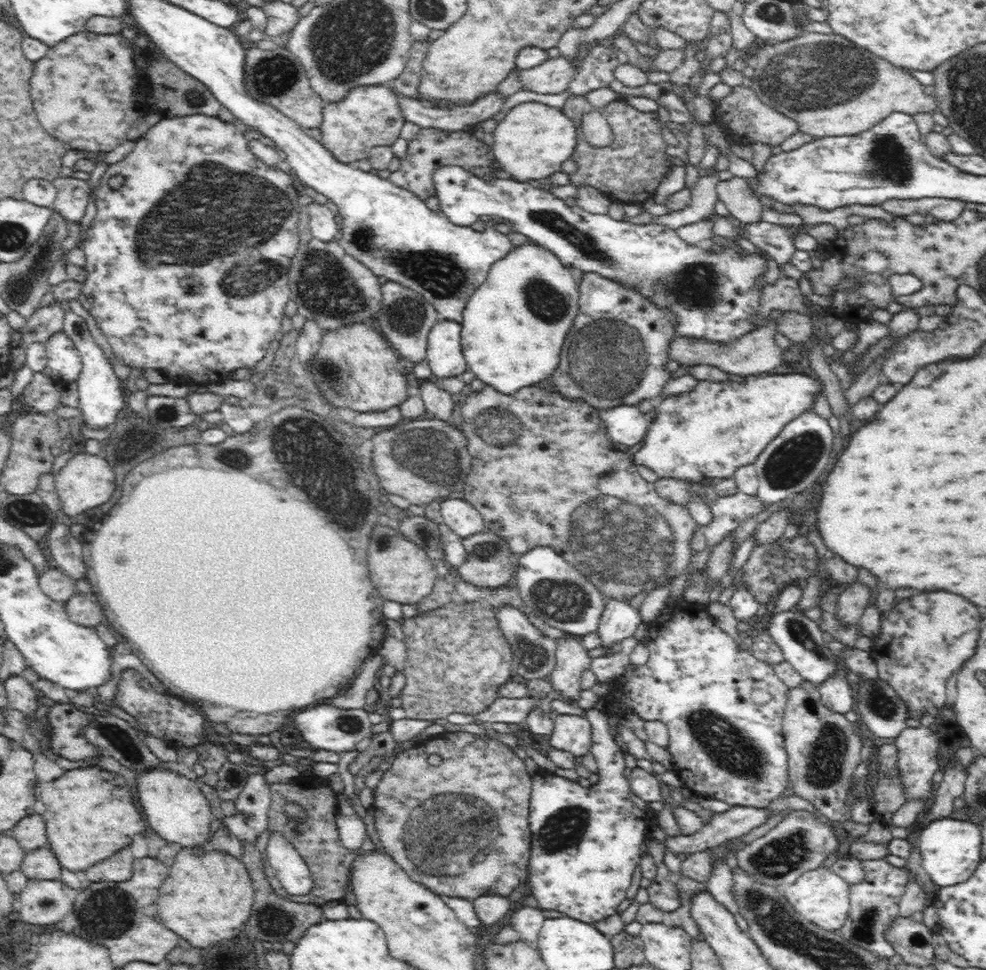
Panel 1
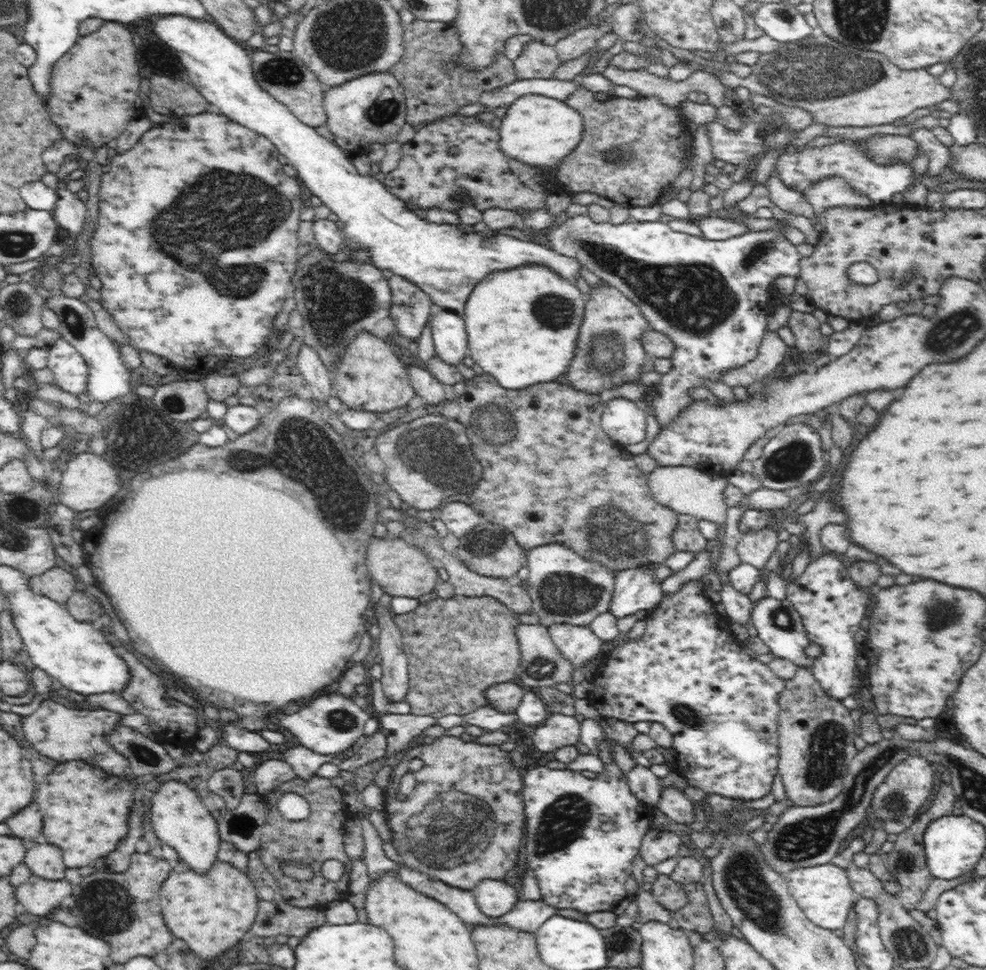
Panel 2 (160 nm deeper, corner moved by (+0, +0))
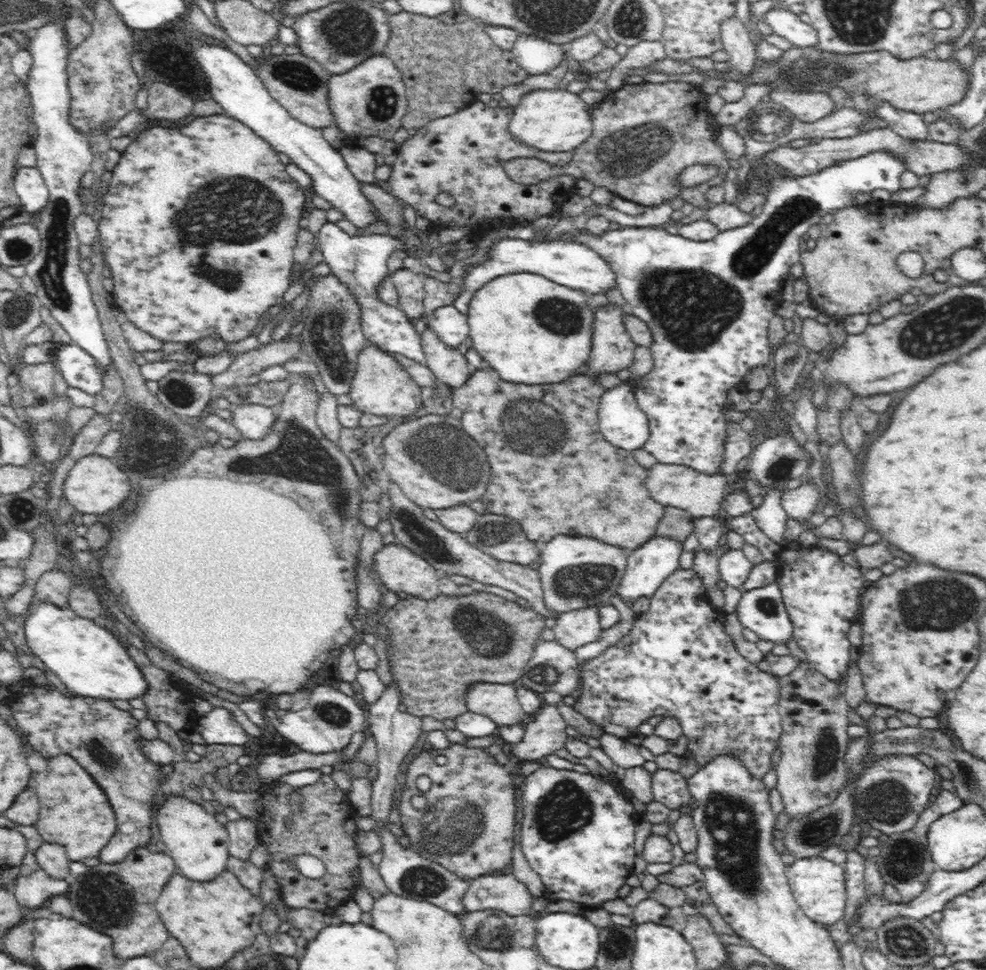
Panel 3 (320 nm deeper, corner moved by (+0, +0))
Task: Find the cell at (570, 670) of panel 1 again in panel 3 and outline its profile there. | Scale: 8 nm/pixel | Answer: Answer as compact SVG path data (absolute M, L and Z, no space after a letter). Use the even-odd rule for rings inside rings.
M599 606L559 614L553 628L555 640L570 651L588 642L596 642L602 631L599 616Z

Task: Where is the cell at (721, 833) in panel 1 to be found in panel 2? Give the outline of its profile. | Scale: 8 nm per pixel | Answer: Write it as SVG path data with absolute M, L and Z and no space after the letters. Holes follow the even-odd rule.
M651 827L650 832L645 834L639 854L647 866L656 866L664 860L677 857L681 844L681 836L677 832L661 831Z

